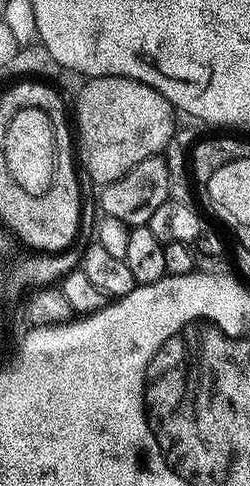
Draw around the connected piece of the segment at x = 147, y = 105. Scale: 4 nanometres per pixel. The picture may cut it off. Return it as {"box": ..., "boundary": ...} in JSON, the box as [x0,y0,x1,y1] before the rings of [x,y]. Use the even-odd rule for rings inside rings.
{"box":[75,76,176,185],"boundary":[[[97,76],[88,79],[84,84],[87,85],[80,90],[79,101],[75,104],[75,116],[79,119],[77,152],[81,157],[82,171],[84,168],[96,180],[96,185],[113,182],[129,174],[129,170],[137,166],[137,162],[145,162],[145,158],[160,155],[166,144],[176,135],[176,109],[172,108],[171,103],[157,90],[124,76]]]}

